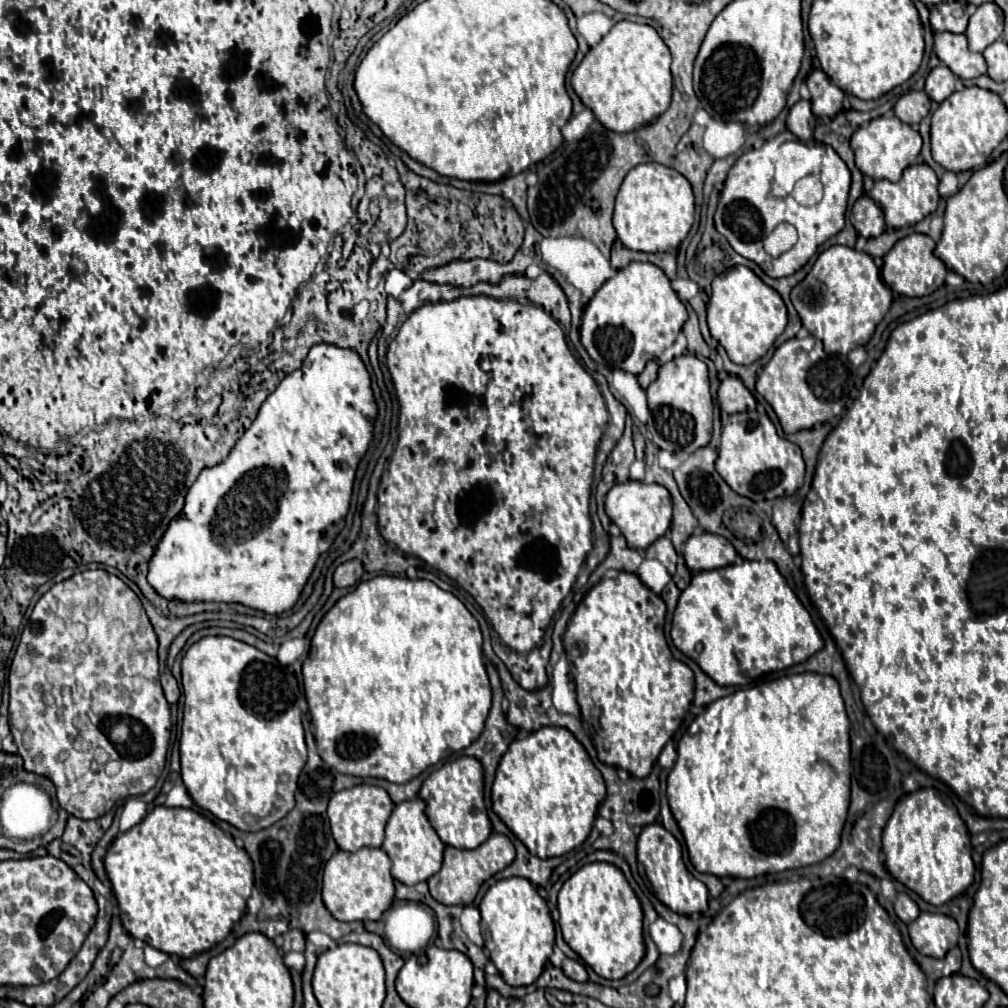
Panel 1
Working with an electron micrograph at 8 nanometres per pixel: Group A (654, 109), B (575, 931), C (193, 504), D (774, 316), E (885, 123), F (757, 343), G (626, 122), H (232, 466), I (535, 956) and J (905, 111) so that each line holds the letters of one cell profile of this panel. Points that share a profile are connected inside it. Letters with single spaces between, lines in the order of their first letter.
A G
B
C H
D F
E
I
J

